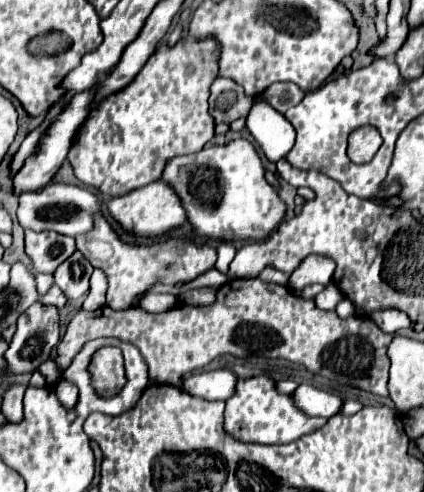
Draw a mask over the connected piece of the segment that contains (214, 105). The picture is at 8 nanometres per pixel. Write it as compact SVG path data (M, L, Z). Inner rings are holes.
M216 78L210 86L210 114L216 122L230 124L232 120L240 116L248 116L252 108L252 98L236 86L236 82L230 82L228 78Z

